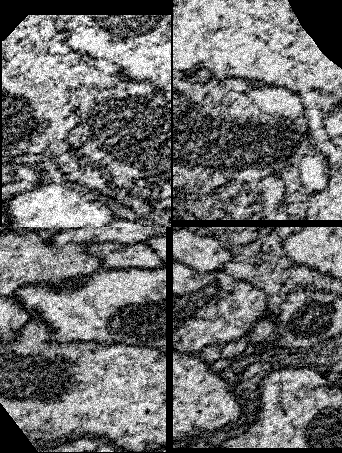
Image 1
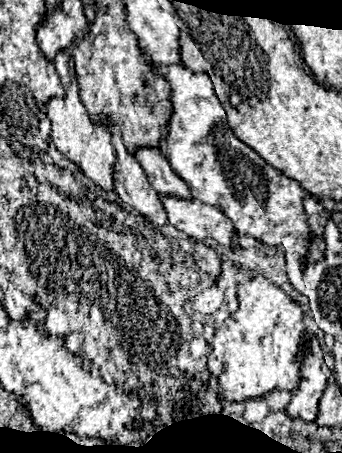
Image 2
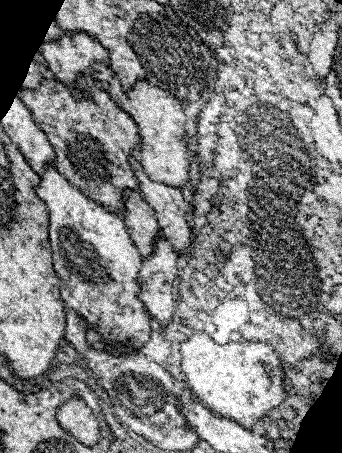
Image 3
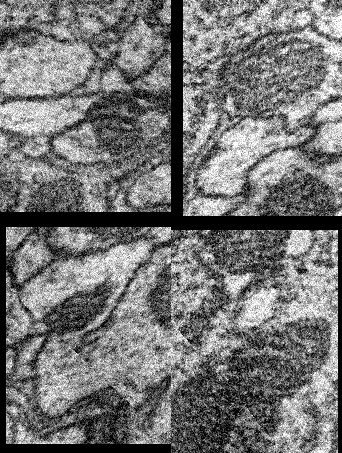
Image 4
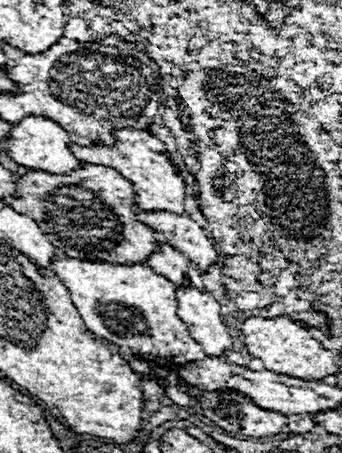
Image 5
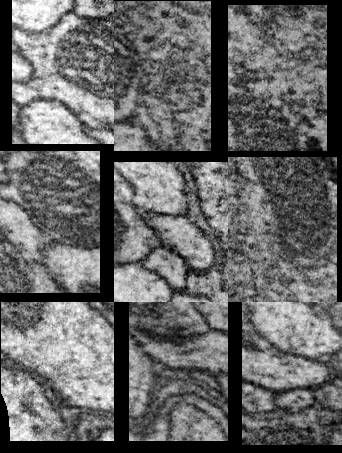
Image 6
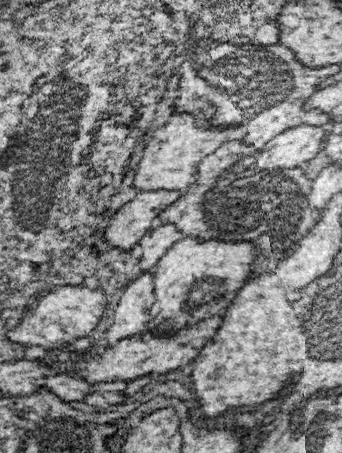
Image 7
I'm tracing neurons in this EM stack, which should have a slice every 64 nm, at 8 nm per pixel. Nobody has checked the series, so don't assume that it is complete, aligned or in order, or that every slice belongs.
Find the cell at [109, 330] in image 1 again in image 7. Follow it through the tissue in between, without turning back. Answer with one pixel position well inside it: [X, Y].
[190, 280]

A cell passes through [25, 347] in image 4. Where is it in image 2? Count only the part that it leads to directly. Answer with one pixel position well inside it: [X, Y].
[333, 290]

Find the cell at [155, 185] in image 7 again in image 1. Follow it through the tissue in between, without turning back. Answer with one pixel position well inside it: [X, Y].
[49, 215]

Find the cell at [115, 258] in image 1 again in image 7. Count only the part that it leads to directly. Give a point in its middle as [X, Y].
[155, 243]

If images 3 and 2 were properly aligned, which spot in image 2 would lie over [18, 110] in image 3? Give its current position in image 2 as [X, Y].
[139, 14]

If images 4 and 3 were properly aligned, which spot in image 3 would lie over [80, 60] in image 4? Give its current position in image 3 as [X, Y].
[195, 350]

